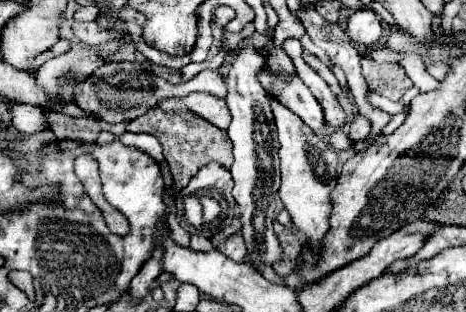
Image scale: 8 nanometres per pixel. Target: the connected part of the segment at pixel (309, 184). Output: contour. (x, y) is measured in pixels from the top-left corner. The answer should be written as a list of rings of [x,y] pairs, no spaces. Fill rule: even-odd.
[[[269,98],[279,138],[279,160],[281,160],[281,188],[279,196],[289,212],[293,224],[303,232],[317,256],[321,252],[321,238],[329,232],[329,218],[333,214],[331,206],[331,190],[337,186],[337,168],[339,168],[339,152],[335,152],[327,138],[319,138],[297,114],[293,114],[287,106],[281,106],[275,98]]]

